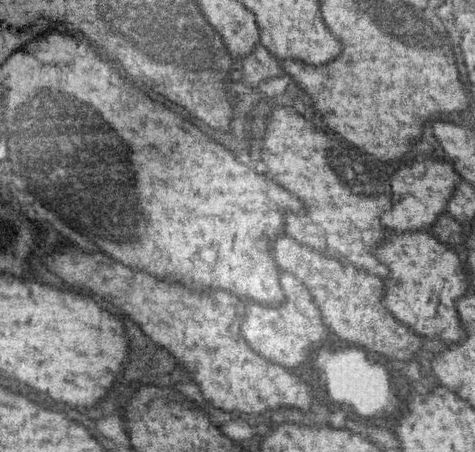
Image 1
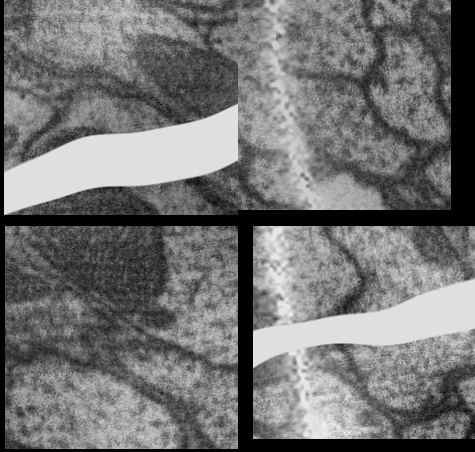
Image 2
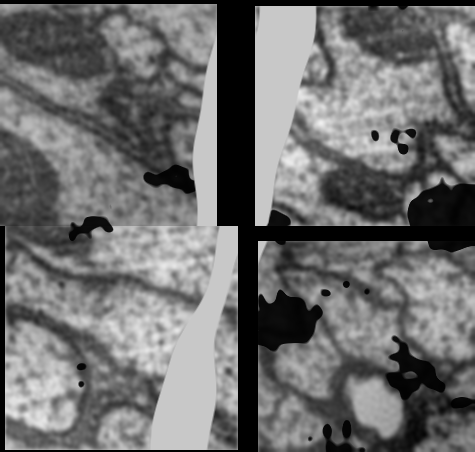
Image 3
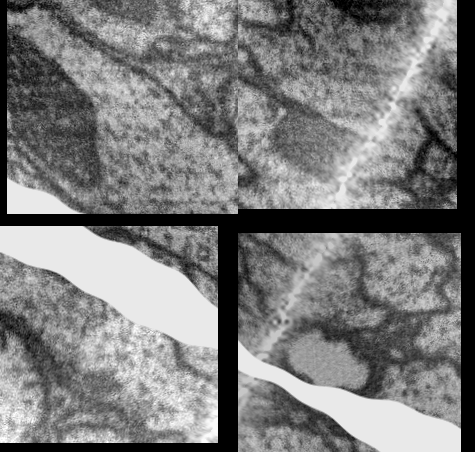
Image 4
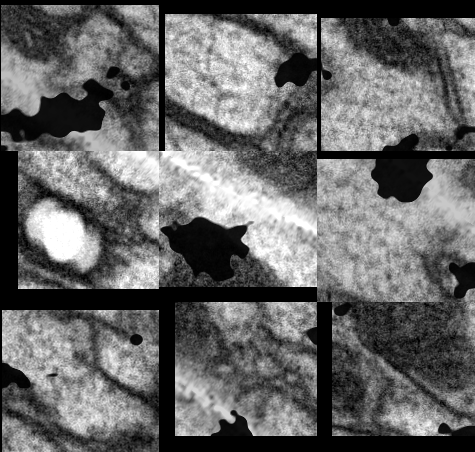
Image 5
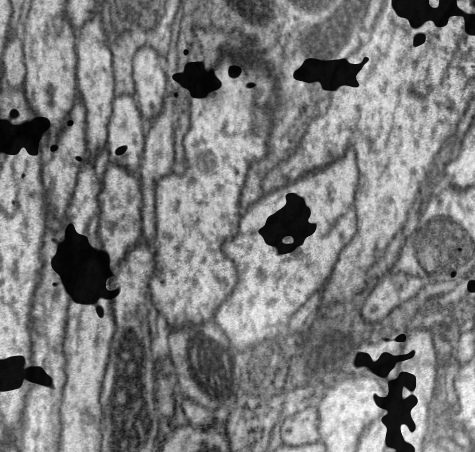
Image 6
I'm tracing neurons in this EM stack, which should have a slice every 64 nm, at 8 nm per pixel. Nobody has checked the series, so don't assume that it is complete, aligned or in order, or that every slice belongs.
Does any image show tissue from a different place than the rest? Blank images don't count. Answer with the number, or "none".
6

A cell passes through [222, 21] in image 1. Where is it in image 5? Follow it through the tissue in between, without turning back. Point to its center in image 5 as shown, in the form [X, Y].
[237, 316]

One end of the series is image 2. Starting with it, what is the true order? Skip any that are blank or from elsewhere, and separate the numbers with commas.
2, 1, 5, 3, 4

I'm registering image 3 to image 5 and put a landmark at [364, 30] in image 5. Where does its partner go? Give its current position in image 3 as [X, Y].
[376, 31]

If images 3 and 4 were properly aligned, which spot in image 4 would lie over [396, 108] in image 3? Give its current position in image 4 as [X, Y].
[371, 72]

